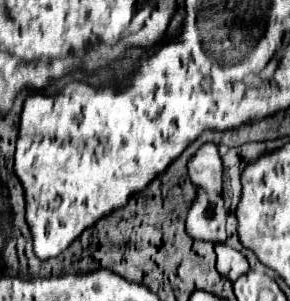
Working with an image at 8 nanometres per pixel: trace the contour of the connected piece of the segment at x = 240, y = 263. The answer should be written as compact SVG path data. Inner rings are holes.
M216 244L214 250L216 250L216 256L218 256L216 268L228 280L234 282L238 276L242 276L250 270L250 264L248 264L246 256L242 252L238 252L236 248L230 248L228 244Z

